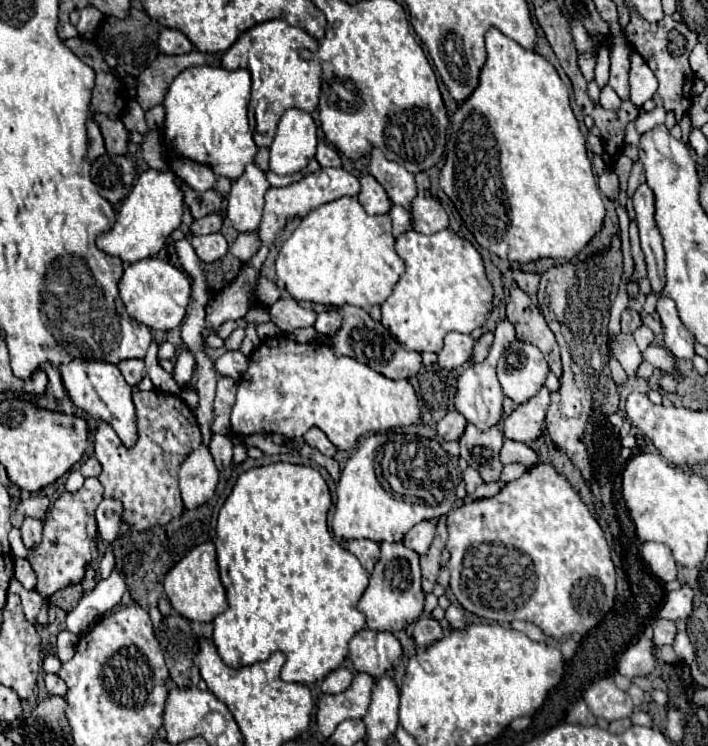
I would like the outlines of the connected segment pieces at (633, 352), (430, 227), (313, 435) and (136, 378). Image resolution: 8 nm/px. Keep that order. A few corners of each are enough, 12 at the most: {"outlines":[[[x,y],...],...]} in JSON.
{"outlines":[[[630,333],[610,341],[610,353],[628,377],[642,363],[642,353]],[[428,193],[412,201],[412,229],[430,235],[448,227],[444,207]],[[312,427],[304,441],[320,453],[334,457],[336,447],[328,437]],[[142,359],[118,363],[126,383],[138,385],[146,375]]]}

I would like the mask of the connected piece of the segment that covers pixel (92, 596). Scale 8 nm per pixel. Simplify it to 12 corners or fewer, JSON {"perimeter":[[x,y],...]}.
{"perimeter":[[114,569],[66,617],[80,635],[120,603],[124,579]]}

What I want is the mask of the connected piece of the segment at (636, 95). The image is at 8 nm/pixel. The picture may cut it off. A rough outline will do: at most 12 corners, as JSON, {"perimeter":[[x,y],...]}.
{"perimeter":[[630,55],[630,101],[642,105],[658,81],[646,61]]}

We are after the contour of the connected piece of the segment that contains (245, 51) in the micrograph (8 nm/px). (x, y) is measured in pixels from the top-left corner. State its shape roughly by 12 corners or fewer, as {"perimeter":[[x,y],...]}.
{"perimeter":[[272,19],[244,31],[224,69],[250,69],[254,141],[286,109],[318,107],[322,69],[306,31]]}

